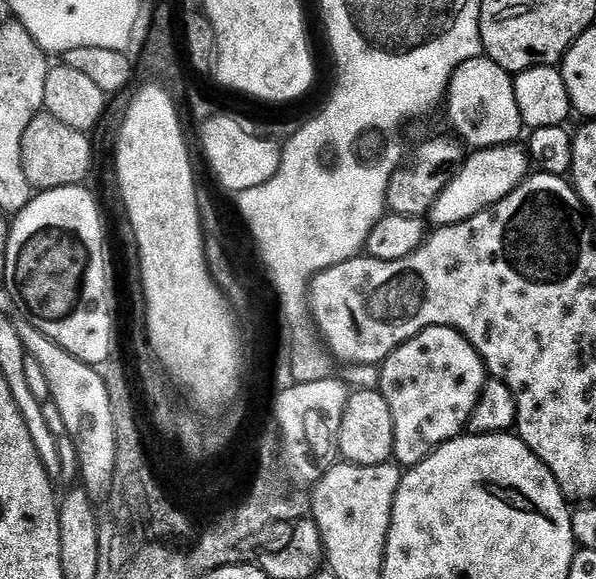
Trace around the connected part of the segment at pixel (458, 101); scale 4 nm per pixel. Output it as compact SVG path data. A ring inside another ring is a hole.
M484 55L463 63L453 72L447 94L449 121L458 133L456 136L470 150L494 149L522 140L520 137L521 133L523 134L523 126L513 82L514 78L508 71Z

